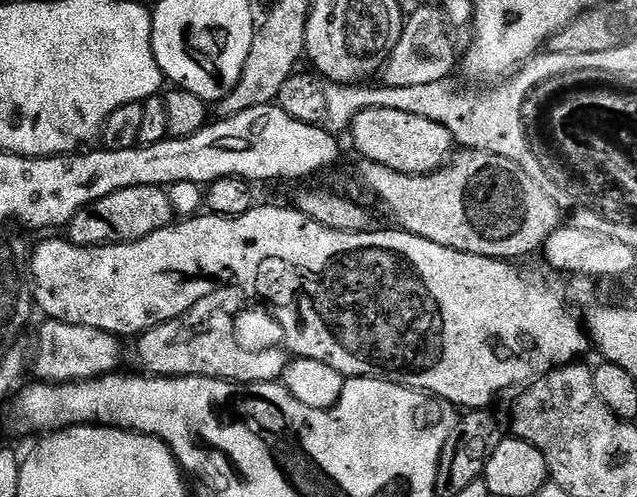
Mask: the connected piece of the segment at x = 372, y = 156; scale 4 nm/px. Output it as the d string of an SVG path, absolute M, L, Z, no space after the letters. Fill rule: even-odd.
M365 109L357 113L351 123L349 138L366 162L385 165L406 175L428 175L431 171L441 170L457 147L445 125L397 109Z

